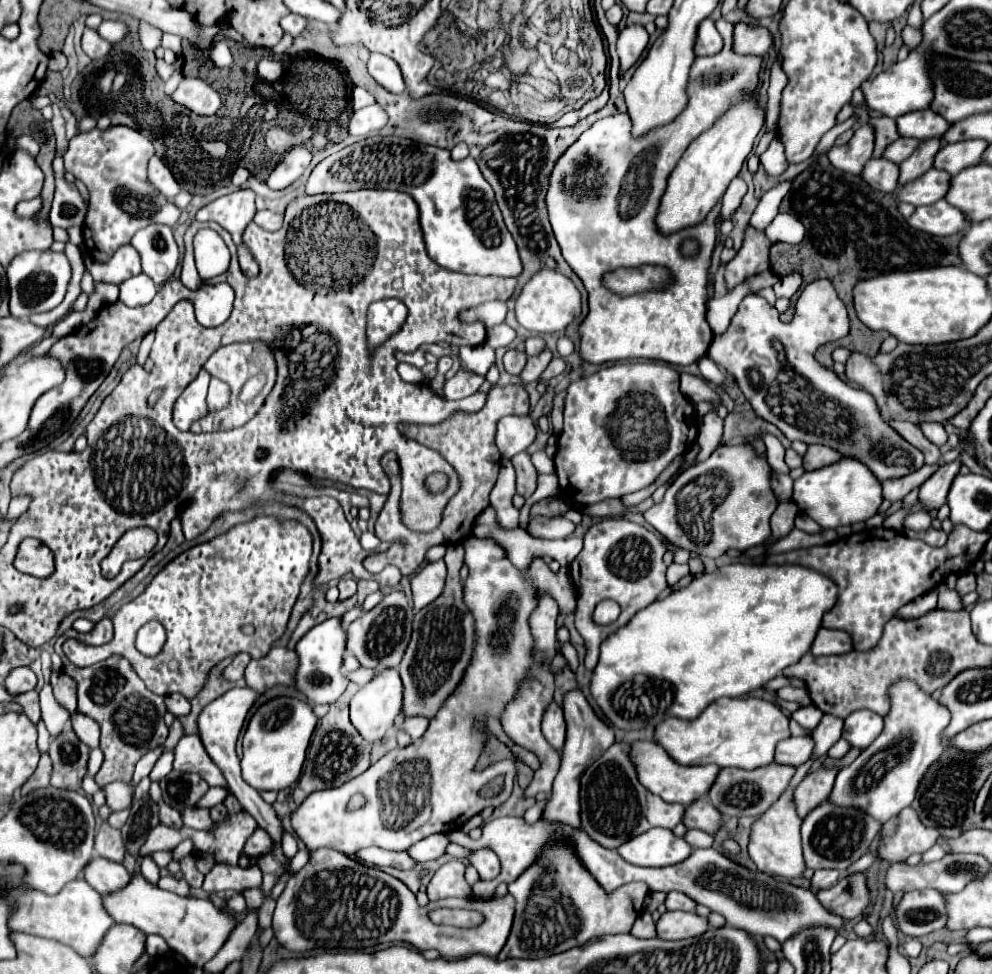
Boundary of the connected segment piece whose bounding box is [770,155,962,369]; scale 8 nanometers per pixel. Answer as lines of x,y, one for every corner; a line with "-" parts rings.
818,155
806,171
802,171
790,193
780,203
780,213
790,213
806,227
806,237
798,245
774,243
770,247
772,271
786,277
794,271
802,275
802,283
808,285
814,279
832,281
838,297
850,309
850,333
838,343
828,343
818,349
818,361
824,367
832,367
832,351
836,347
848,347
862,355
874,357
880,351
886,331
872,331
858,321
852,307
852,287
860,279
870,279
892,271
912,271
944,265
960,265
958,241
962,233
950,237
932,237
928,233
912,229
896,209
896,201
890,193
882,193
866,185
858,175
842,173
830,165
826,155

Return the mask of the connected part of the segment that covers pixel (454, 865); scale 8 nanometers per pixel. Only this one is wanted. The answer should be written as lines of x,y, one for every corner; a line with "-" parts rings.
450,861
442,865
426,887
430,901
438,901
444,897
468,897
472,889
464,879
464,869
466,865
462,861

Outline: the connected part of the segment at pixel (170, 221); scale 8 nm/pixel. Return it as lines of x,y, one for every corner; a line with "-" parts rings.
110,127
106,131
94,129
88,133
76,133
70,139
64,163
66,171
76,175
76,179
80,179
90,191
84,241
94,261
108,261
120,245
130,243
132,235
150,223
174,225
178,221
180,209
166,201
166,197
147,179
148,161
152,155
152,141
130,127

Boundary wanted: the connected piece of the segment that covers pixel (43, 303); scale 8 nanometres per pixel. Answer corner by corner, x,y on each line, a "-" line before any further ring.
30,251
20,253
6,267
8,289
10,289
10,313
12,317
28,317
32,313
44,313
62,303
66,295
66,287
70,281
70,263
64,253
54,251

